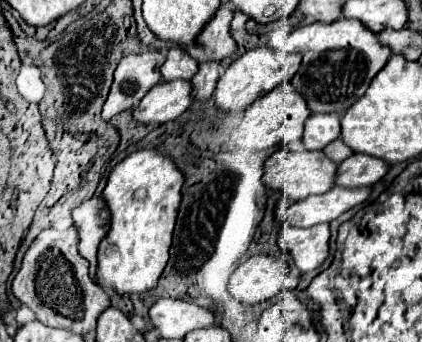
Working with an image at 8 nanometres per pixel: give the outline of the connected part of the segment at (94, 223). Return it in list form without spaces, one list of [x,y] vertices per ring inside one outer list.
[[[100,197],[84,201],[72,211],[72,221],[80,229],[80,253],[90,261],[90,277],[96,273],[96,249],[100,239],[106,235],[106,209]]]

